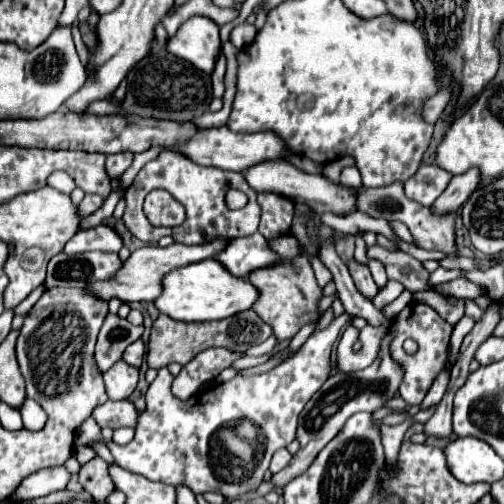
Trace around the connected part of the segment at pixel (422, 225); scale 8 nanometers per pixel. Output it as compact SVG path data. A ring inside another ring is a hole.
M400 181L388 185L388 187L380 187L380 189L366 189L362 187L362 191L358 193L358 211L370 215L370 217L382 217L386 221L390 219L398 219L402 223L408 225L414 241L418 247L428 249L428 251L442 251L448 257L456 257L458 253L458 245L456 245L456 235L454 235L454 215L450 217L438 217L434 213L430 213L428 207L420 205L420 203L410 203L410 199L404 193L404 185Z

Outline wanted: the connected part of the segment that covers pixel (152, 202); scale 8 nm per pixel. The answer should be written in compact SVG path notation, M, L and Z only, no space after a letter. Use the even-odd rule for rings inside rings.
M154 189L146 196L143 205L147 219L160 227L178 227L184 221L184 209L163 189Z

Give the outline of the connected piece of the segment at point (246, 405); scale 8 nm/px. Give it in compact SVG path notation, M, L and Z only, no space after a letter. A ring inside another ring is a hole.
M340 315L328 329L314 333L296 355L282 361L268 373L234 377L228 383L216 385L208 393L196 393L190 397L190 401L172 397L168 389L158 389L158 383L150 385L146 393L146 411L138 417L136 437L124 447L108 443L114 461L120 467L152 481L162 481L168 485L184 483L194 493L216 491L226 499L236 499L240 493L256 489L268 471L272 455L296 439L298 415L310 397L330 377L332 345L338 339L340 329L350 321L352 315ZM154 391L158 391L158 395L154 395ZM242 421L254 423L256 435L262 435L262 455L256 455L256 449L254 453L250 449L240 449L242 439L238 425Z

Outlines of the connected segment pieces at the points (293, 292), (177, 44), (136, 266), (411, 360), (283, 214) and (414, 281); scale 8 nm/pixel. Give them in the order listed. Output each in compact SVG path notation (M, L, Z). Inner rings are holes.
M304 257L284 259L270 269L258 269L258 273L250 273L250 281L262 293L252 309L258 313L258 317L264 323L268 323L272 327L278 343L290 341L300 331L302 325L316 323L320 319L318 305L322 299L322 289L316 283L314 271Z
M194 15L180 25L174 37L168 37L166 49L204 73L210 73L220 51L218 25L208 17Z
M214 237L214 241L204 241L202 245L182 245L182 243L174 243L170 247L144 245L144 247L136 249L124 261L122 269L114 275L114 279L92 283L90 289L96 293L96 297L100 297L104 301L110 301L112 297L122 299L124 303L132 303L132 301L154 301L154 297L158 297L158 293L162 293L162 277L166 273L170 273L170 269L178 269L178 267L190 265L194 261L212 259L214 255L222 253L222 249L226 249L228 243L230 241L226 241L226 237Z
M410 303L408 307L404 307L390 323L392 329L392 341L390 341L390 355L402 363L404 367L404 379L400 383L400 395L406 403L422 403L422 399L426 397L432 381L436 379L438 371L444 367L446 363L446 347L452 335L452 325L446 323L430 305L426 303ZM406 339L414 339L418 343L418 351L414 355L406 355L404 351L404 341Z
M258 193L258 205L262 207L258 231L266 239L276 239L290 233L294 217L294 203L290 199L276 193Z
M380 245L368 247L368 257L374 257L374 253L378 259L382 259L382 263L388 271L388 279L400 281L412 293L434 289L434 285L430 285L430 273L412 255L402 253L402 251L390 253Z

